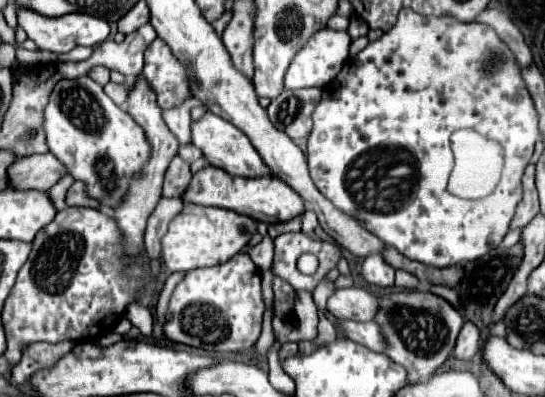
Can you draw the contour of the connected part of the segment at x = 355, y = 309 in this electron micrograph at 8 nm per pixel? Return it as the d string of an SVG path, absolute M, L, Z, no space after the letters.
M355 286L335 290L327 300L327 312L343 320L369 322L373 320L375 310L377 310L377 296Z

